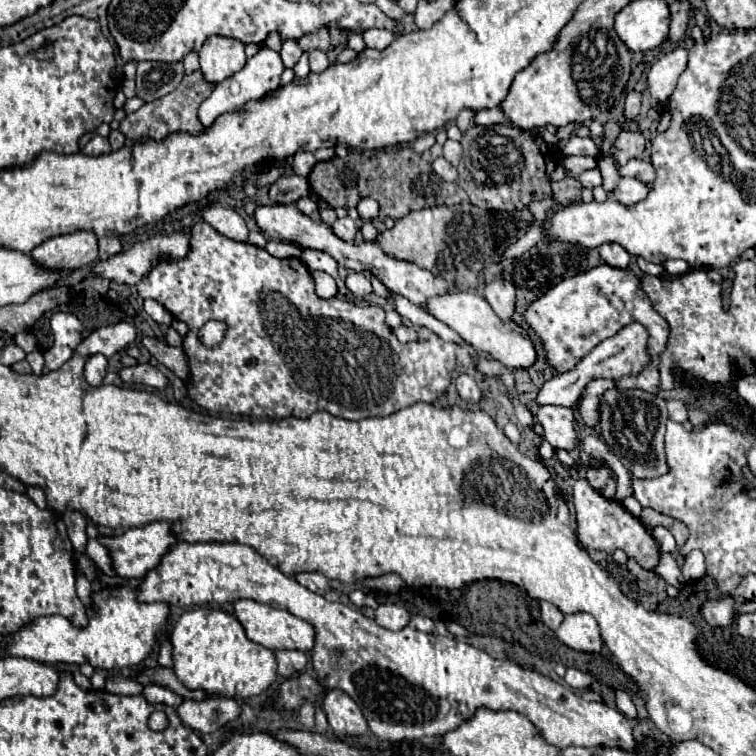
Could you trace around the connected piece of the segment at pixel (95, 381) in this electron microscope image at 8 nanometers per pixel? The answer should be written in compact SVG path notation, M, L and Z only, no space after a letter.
M96 353L96 355L88 357L88 361L84 363L84 371L86 371L86 381L88 381L90 385L98 387L98 385L102 383L104 375L106 375L106 367L108 367L108 363L106 363L106 357L104 357L104 355Z

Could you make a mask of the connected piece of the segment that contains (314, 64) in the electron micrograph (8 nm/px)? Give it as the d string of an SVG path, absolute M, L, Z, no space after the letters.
M320 49L310 51L310 69L314 73L322 73L328 65L330 65L330 61L328 61L328 57L326 57L324 51L320 51Z

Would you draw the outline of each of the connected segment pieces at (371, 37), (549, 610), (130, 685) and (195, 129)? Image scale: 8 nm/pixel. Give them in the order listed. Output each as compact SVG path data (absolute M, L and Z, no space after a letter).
M366 29L362 33L362 39L366 43L366 47L370 49L386 49L394 39L396 35L392 31L382 31L382 29Z
M542 601L540 603L540 615L542 615L542 621L552 629L556 631L564 619L564 615L560 613L560 609L556 605L552 605L550 601Z
M112 677L106 681L106 691L114 695L140 695L142 689L144 687L140 683L124 677Z
M194 71L190 75L184 77L184 81L168 95L156 99L156 101L150 101L150 103L144 103L138 111L134 113L128 113L122 123L120 123L120 131L132 139L132 141L142 141L142 139L164 139L166 135L170 133L176 133L176 131L188 131L192 135L198 135L204 131L204 127L200 125L196 113L198 113L198 107L200 103L212 93L212 87L214 83L208 83L204 79L204 75L200 71Z

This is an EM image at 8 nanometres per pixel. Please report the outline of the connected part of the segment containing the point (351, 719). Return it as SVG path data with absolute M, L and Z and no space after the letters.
M326 691L322 709L326 711L330 729L336 737L364 737L364 733L368 733L368 723L360 707L344 691Z

